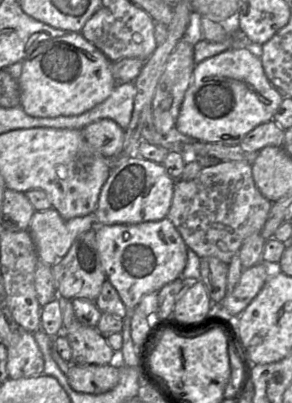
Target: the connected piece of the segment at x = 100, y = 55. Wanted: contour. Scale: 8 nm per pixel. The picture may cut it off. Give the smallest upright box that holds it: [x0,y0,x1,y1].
[18,32,117,118]

